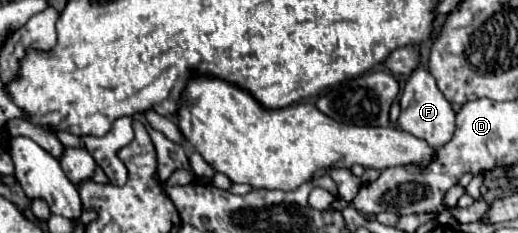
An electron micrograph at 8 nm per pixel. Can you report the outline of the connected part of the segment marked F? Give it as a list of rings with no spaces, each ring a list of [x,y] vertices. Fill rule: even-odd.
[[[418,66],[410,80],[406,82],[402,94],[400,94],[400,118],[396,122],[398,130],[404,130],[416,138],[422,138],[428,142],[428,146],[432,148],[440,148],[444,146],[452,134],[454,134],[454,110],[450,106],[450,102],[442,96],[442,92],[436,86],[436,80],[432,78],[432,74],[428,70],[424,70],[422,66]]]

